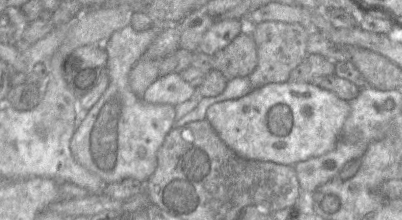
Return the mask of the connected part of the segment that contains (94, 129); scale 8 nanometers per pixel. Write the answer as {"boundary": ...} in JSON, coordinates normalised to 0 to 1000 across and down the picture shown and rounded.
{"boundary":[[[383,109],[361,141],[338,141],[326,114],[286,141],[259,195],[266,241],[264,318],[271,382],[251,445],[216,505],[199,509],[199,555],[174,641],[184,723],[221,777],[241,791],[264,836],[313,809],[333,809],[361,832],[391,755],[391,691],[435,555],[435,486],[423,473],[378,473],[341,441],[323,405],[321,332],[366,218],[413,118],[443,109]]]}

